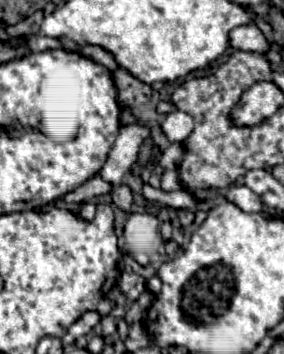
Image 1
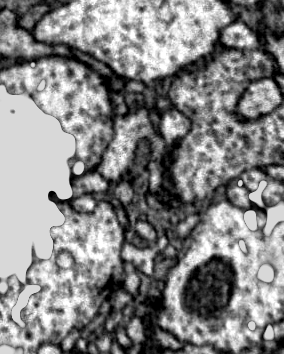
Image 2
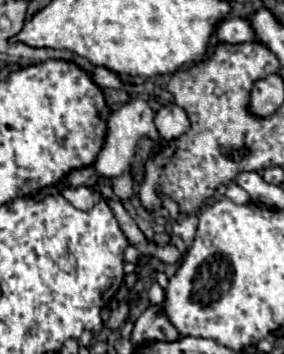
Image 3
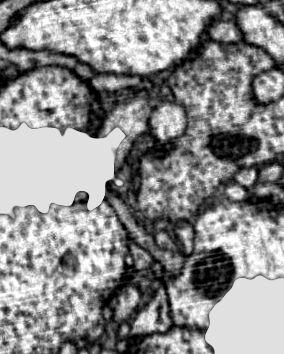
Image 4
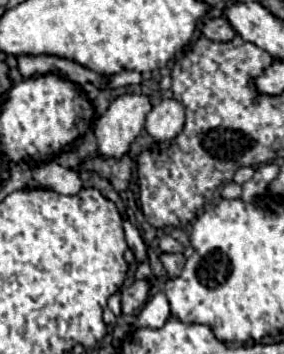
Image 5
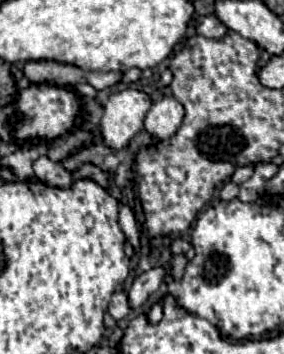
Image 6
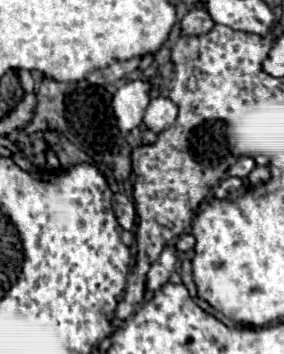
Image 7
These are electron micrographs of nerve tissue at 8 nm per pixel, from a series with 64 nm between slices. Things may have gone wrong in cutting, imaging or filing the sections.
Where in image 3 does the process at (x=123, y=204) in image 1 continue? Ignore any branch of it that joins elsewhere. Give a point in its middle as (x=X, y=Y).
(x=123, y=186)

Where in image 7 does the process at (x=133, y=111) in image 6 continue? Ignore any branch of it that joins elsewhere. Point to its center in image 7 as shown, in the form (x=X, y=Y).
(x=130, y=103)

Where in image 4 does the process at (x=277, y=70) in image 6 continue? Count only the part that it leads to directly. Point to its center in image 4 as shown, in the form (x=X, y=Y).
(x=271, y=86)

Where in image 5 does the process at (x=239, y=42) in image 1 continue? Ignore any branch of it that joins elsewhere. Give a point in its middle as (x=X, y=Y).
(x=219, y=30)

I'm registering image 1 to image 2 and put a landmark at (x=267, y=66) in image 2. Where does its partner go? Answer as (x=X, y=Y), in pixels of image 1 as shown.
(x=271, y=65)

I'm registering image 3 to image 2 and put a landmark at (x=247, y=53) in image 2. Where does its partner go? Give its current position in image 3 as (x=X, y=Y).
(x=251, y=51)

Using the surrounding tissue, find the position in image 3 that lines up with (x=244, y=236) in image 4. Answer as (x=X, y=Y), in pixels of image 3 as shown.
(x=243, y=234)

